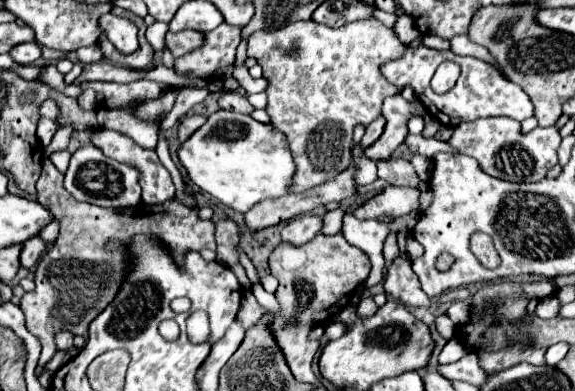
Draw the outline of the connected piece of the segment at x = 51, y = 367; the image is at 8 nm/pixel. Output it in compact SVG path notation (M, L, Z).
M57 351L57 353L55 353L55 357L47 363L47 371L49 371L49 373L55 373L55 371L57 371L57 369L61 369L65 363L69 363L69 359L71 359L71 357L67 357L67 353Z

